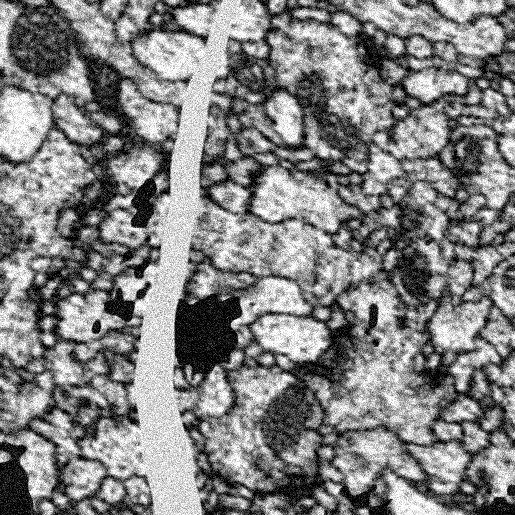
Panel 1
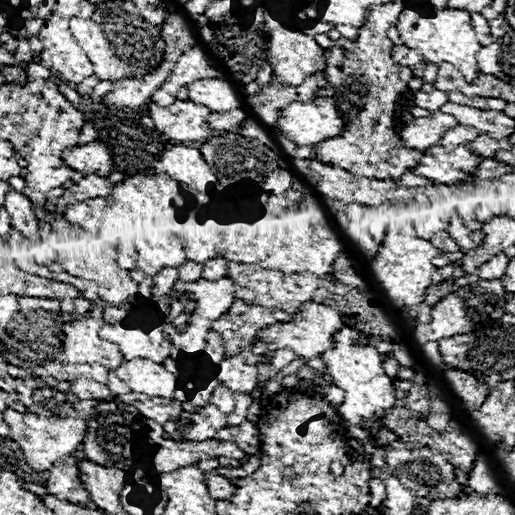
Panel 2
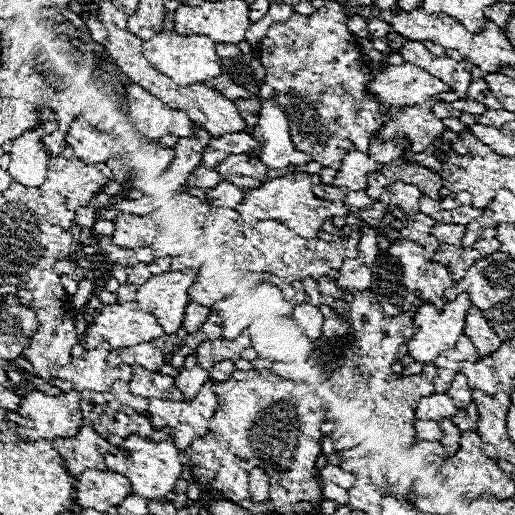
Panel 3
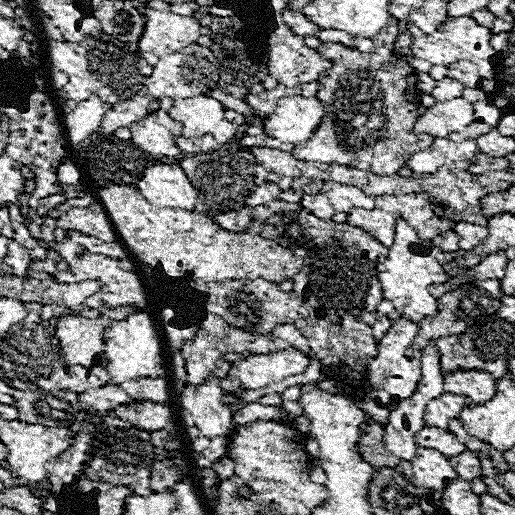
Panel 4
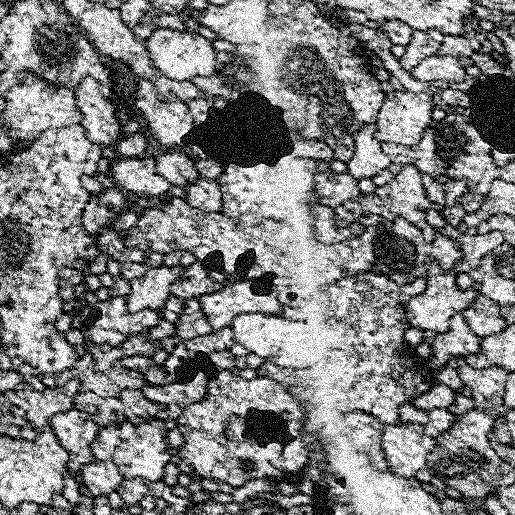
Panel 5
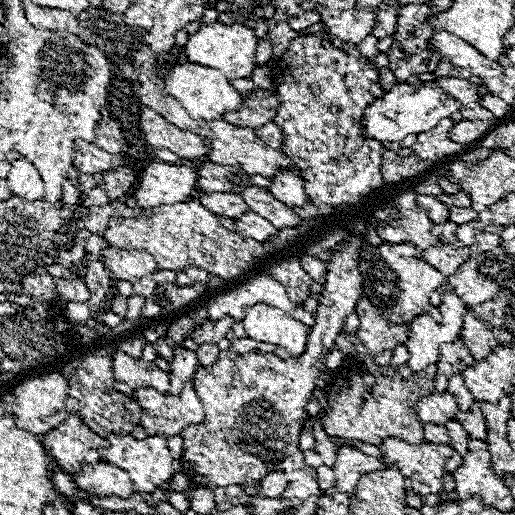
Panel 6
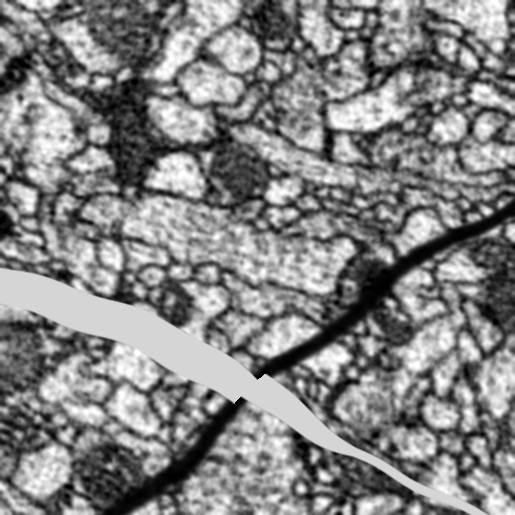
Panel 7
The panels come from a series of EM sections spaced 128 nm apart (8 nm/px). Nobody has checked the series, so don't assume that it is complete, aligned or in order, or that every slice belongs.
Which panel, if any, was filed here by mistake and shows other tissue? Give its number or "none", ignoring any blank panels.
none

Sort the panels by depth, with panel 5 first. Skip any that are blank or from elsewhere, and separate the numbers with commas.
5, 1, 3, 6, 7, 2, 4

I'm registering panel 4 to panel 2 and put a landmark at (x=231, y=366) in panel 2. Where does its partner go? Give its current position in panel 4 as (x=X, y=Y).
(x=196, y=380)

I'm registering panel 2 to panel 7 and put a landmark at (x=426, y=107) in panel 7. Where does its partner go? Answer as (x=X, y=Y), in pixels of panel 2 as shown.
(x=396, y=117)

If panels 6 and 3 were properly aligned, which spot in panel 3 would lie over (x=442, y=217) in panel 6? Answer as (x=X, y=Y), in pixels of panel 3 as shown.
(x=445, y=224)

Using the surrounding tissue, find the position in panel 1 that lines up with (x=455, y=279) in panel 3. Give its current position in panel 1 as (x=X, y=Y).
(x=473, y=285)

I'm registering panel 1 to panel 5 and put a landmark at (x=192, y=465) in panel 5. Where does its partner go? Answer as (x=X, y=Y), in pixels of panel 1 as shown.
(x=212, y=459)

